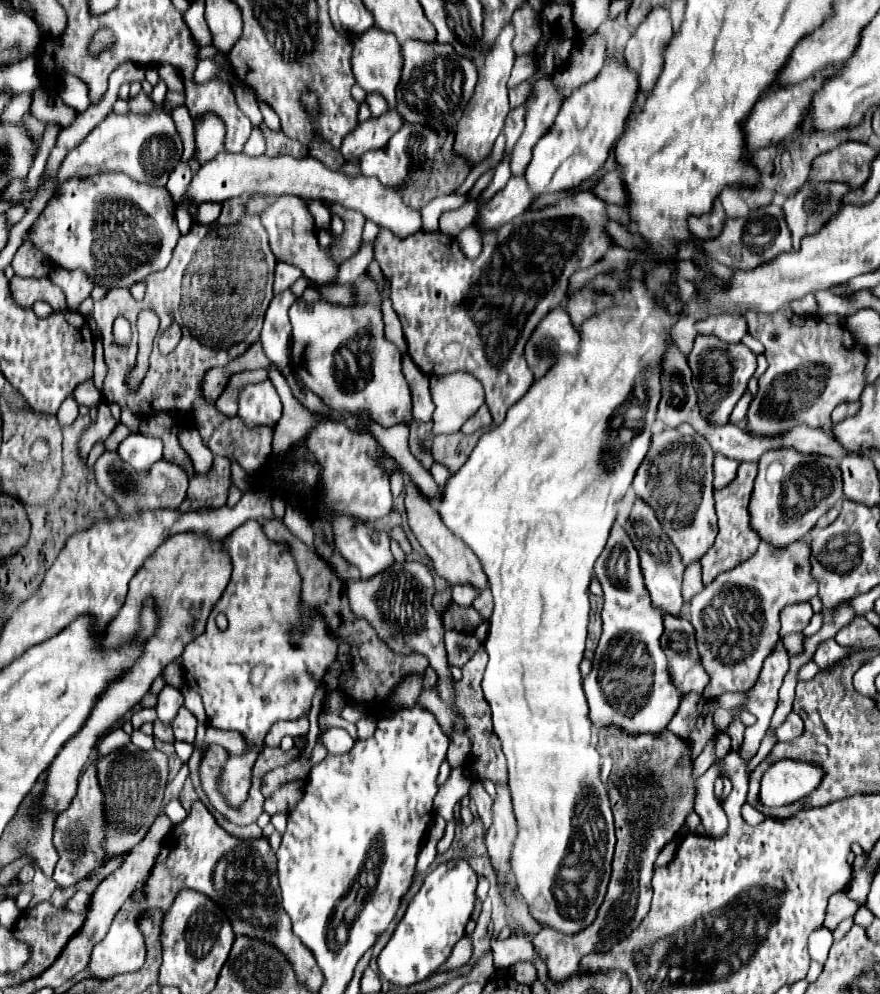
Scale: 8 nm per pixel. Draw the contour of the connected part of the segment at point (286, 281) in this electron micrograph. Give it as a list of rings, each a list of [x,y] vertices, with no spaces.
[[[277,262],[277,268],[275,268],[275,274],[273,274],[273,292],[279,294],[283,290],[287,290],[297,278],[301,278],[303,272],[287,262]]]

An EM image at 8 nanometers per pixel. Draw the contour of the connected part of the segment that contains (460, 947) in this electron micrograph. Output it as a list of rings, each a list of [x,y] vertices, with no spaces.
[[[465,936],[465,938],[461,938],[461,942],[459,942],[459,944],[455,944],[453,954],[451,954],[451,960],[449,960],[445,966],[441,966],[441,970],[457,968],[457,966],[465,964],[469,958],[471,958],[471,940]]]

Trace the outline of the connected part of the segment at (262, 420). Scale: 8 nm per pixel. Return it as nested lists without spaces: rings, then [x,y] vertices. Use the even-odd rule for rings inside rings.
[[[267,378],[259,384],[249,384],[239,396],[239,416],[247,420],[249,426],[275,426],[281,416],[281,398]]]

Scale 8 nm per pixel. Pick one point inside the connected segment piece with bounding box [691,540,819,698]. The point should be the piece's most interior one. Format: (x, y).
(736, 617)

